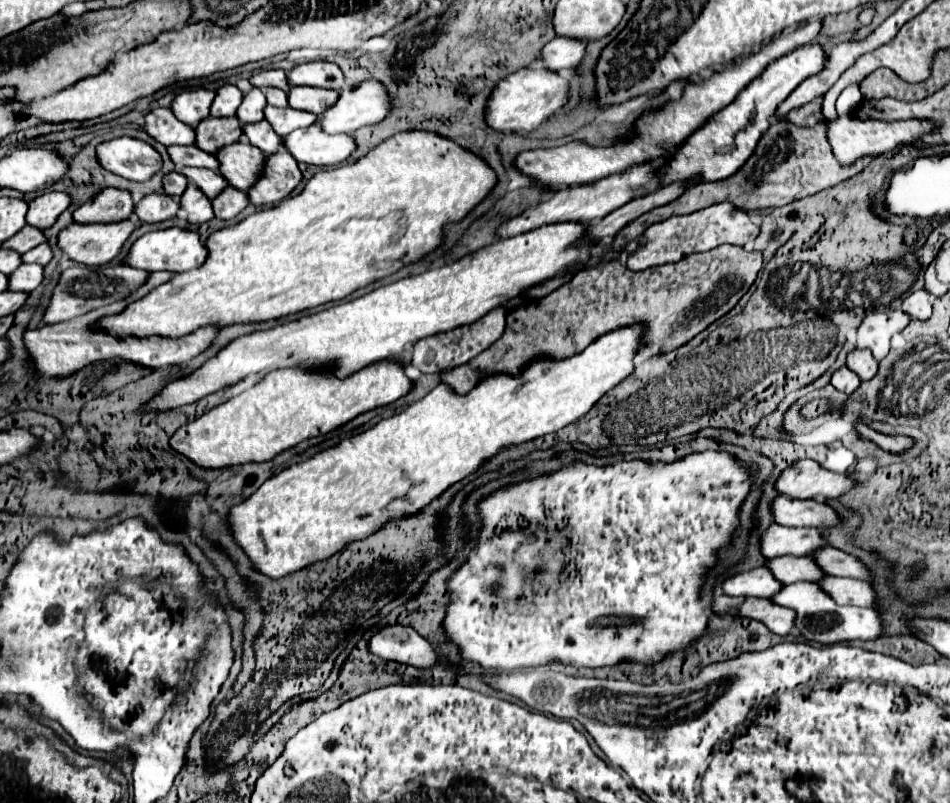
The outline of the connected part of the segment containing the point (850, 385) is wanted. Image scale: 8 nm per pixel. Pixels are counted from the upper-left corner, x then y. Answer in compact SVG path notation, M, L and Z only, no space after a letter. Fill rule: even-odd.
M846 366L838 368L838 370L832 374L832 386L834 386L836 390L840 390L840 392L850 394L850 392L854 392L854 388L858 388L858 384L860 384L860 378L858 378L850 368L846 368Z

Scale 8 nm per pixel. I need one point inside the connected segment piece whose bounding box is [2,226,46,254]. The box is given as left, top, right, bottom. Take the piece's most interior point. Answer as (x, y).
(29, 237)

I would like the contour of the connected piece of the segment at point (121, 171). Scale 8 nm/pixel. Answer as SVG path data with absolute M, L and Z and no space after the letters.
M114 138L96 146L98 164L116 176L132 182L144 182L162 168L160 154L146 142L134 138Z

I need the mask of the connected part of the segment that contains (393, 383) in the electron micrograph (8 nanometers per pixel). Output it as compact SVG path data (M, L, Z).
M390 360L366 366L346 380L338 380L330 372L320 370L288 368L270 372L240 396L178 428L170 438L170 448L204 470L270 462L306 438L328 434L364 412L398 400L408 394L410 388L412 382L406 378L404 368Z

